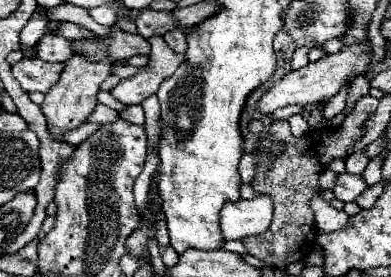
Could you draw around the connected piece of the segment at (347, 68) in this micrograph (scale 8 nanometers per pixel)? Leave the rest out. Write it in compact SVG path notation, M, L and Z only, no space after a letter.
M367 41L367 43L359 43L359 47L351 47L351 51L343 51L343 55L331 55L331 59L323 57L317 63L309 63L297 71L289 71L287 75L283 75L283 79L277 85L273 85L263 93L263 97L257 103L257 111L263 115L271 115L279 107L309 105L323 99L331 99L339 91L339 87L347 81L347 77L367 73L369 59L371 59L371 45Z

